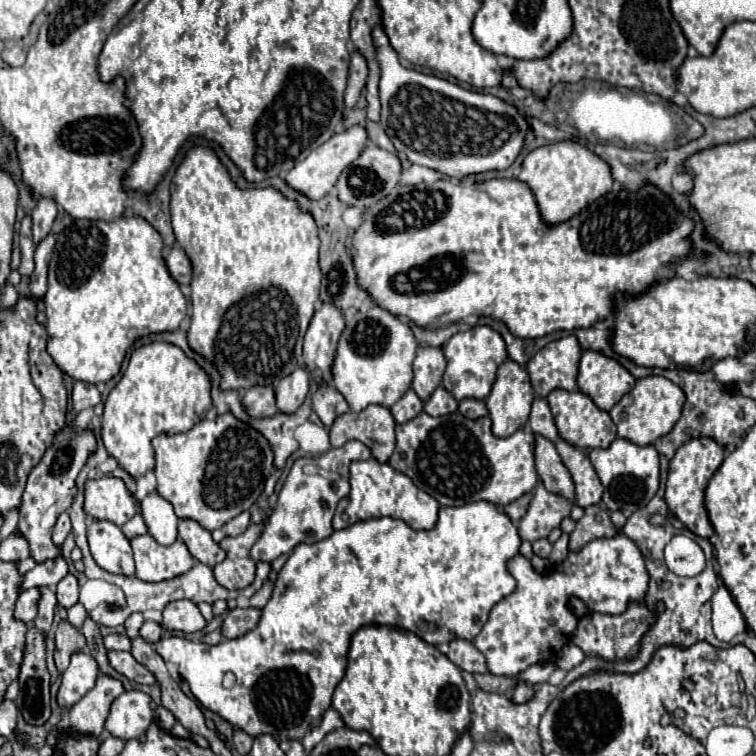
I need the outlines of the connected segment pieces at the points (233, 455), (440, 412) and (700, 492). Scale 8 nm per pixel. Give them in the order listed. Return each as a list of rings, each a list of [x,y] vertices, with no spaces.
[[[231,414],[203,420],[183,434],[155,436],[153,448],[157,492],[173,504],[179,518],[195,520],[209,532],[249,510],[249,500],[253,506],[273,470],[273,452],[269,442],[257,430],[237,422]]]
[[[439,386],[433,396],[425,402],[425,408],[423,408],[429,416],[445,416],[445,414],[451,414],[457,410],[457,402],[453,400],[453,396],[449,396],[449,392],[445,392],[443,386]]]
[[[701,436],[701,438],[693,438],[693,440],[685,442],[669,462],[665,502],[671,510],[671,514],[675,518],[679,518],[689,532],[693,532],[701,538],[711,538],[713,536],[713,526],[711,526],[707,510],[705,510],[705,488],[707,488],[711,476],[723,464],[723,458],[725,458],[723,446],[719,446],[713,438]]]

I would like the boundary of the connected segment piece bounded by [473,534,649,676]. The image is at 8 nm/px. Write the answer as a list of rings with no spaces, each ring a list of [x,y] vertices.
[[[623,534],[593,540],[579,552],[569,552],[559,568],[549,574],[537,574],[521,554],[507,560],[507,570],[517,580],[517,588],[491,608],[487,624],[473,640],[485,654],[489,672],[497,676],[513,676],[531,664],[551,662],[559,656],[575,630],[575,614],[569,608],[571,596],[583,600],[593,612],[621,614],[629,600],[645,598],[649,582],[639,548]]]

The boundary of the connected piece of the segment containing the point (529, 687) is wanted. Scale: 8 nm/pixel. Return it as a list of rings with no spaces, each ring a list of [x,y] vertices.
[[[517,682],[517,686],[511,690],[509,700],[513,704],[527,704],[535,696],[535,686],[529,682]]]

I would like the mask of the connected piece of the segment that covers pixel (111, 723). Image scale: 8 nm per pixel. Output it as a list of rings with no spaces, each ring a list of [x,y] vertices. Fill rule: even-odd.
[[[123,692],[115,702],[111,704],[111,712],[105,720],[107,734],[131,740],[145,734],[145,728],[149,728],[153,720],[153,710],[149,708],[149,696],[143,692]]]

